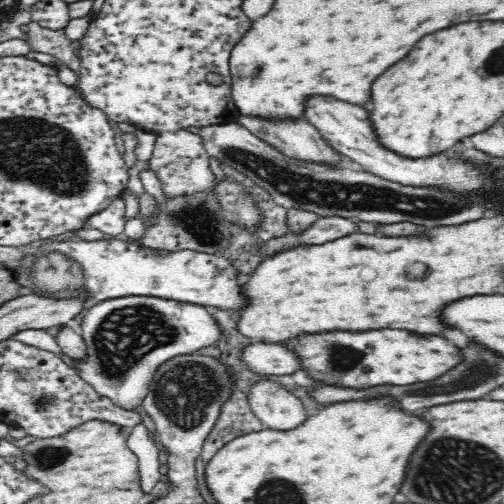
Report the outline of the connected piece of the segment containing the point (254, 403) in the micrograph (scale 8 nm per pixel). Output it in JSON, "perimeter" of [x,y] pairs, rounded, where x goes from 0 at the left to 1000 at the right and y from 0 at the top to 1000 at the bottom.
{"perimeter":[[[508,754],[496,762],[488,790],[508,829],[520,833],[532,853],[579,853],[615,825],[603,802],[556,758]]]}

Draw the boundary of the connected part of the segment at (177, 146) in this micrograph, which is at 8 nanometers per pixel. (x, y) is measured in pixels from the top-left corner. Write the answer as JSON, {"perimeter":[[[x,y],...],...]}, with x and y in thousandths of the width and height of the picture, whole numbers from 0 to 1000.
{"perimeter":[[[373,258],[321,262],[321,266],[310,266],[306,306],[298,313],[298,337],[310,341],[313,357],[321,361],[325,389],[381,385],[393,377],[417,377],[429,365],[413,317],[417,317],[417,306],[413,306],[413,298],[405,290],[405,274],[397,266],[381,266]]]}

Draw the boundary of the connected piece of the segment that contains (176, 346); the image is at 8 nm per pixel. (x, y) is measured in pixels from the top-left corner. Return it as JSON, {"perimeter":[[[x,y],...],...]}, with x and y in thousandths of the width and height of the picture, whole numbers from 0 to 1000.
{"perimeter":[[[250,587],[250,591],[210,595],[179,611],[167,623],[171,627],[163,635],[163,667],[175,687],[175,714],[155,718],[151,734],[202,786],[218,786],[218,794],[226,794],[250,813],[270,813],[282,806],[282,794],[290,790],[294,770],[302,762],[302,750],[313,738],[313,730],[325,726],[325,718],[353,710],[353,706],[385,706],[393,702],[393,694],[433,683],[444,667],[440,643],[433,643],[405,607],[365,603],[353,595],[321,595],[321,591],[298,591],[298,587]]]}

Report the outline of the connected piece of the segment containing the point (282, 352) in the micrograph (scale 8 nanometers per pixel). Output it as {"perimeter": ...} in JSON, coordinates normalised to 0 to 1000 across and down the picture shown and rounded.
{"perimeter":[[[500,679],[480,690],[472,714],[480,718],[480,726],[488,726],[492,738],[520,746],[536,746],[536,742],[571,746],[599,734],[591,710],[579,706],[563,690],[563,683],[548,683],[548,679]]]}

